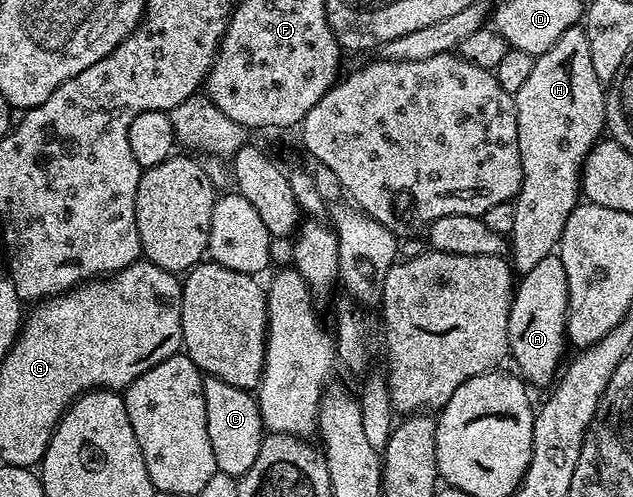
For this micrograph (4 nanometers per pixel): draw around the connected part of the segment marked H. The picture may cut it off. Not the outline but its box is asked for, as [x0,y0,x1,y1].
[511,25,606,275]

